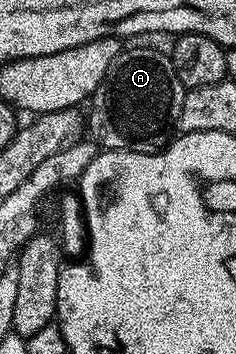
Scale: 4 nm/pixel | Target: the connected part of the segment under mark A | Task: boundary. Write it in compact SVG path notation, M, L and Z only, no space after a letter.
M149 48L123 50L91 97L89 112L87 108L88 135L101 150L159 152L174 139L186 91L166 57L164 60Z

